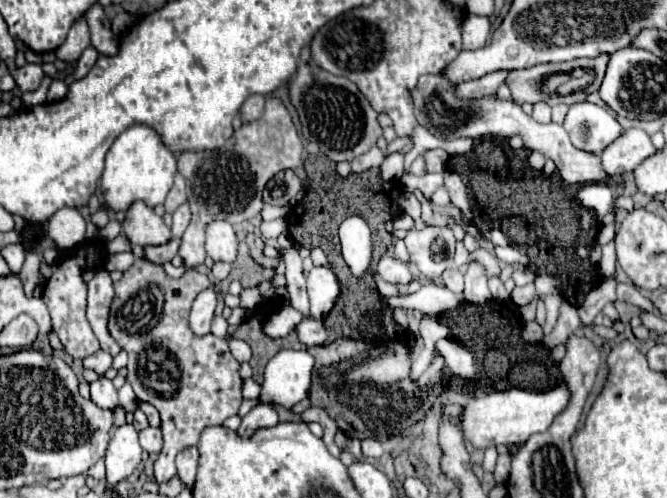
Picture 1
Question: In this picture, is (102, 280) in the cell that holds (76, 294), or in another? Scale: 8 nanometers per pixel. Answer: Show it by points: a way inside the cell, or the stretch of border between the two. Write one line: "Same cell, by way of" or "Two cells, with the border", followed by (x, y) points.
Two cells, with the border (87, 283), (87, 319), (100, 343), (101, 349)

